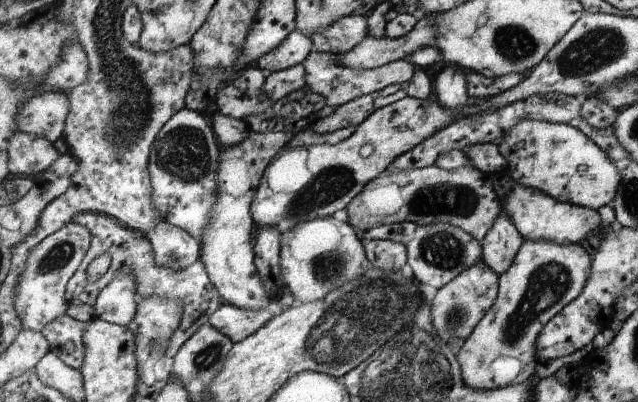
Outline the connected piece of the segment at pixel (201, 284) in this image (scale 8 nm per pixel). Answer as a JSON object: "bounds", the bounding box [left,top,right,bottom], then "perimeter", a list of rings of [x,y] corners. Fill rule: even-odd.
{"bounds":[67,212,224,358],"perimeter":[[[92,212],[78,213],[75,215],[73,222],[88,227],[92,233],[92,245],[91,250],[88,251],[87,258],[84,258],[79,270],[72,276],[70,283],[67,285],[68,303],[85,303],[95,307],[102,290],[106,289],[110,282],[118,277],[121,270],[124,273],[134,273],[136,281],[138,281],[136,283],[136,297],[138,301],[146,299],[146,297],[148,299],[150,297],[160,297],[160,299],[180,299],[184,303],[182,321],[180,321],[180,327],[176,329],[176,333],[171,339],[170,348],[166,351],[166,357],[175,358],[180,349],[182,349],[182,346],[202,325],[210,321],[212,315],[224,303],[220,292],[216,289],[215,284],[211,282],[206,264],[201,259],[196,261],[194,265],[190,265],[190,267],[180,271],[175,271],[172,267],[158,267],[156,265],[154,247],[152,247],[152,243],[150,243],[150,240],[147,239],[143,232],[124,226],[115,218],[106,214]],[[104,253],[112,255],[112,267],[110,267],[110,271],[100,281],[92,283],[87,276],[88,262],[91,259],[100,257],[100,255],[104,255]]]}

